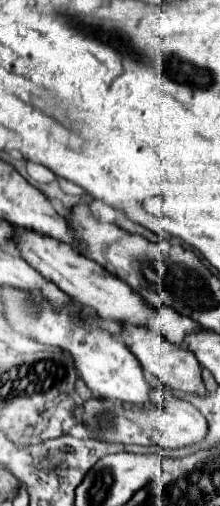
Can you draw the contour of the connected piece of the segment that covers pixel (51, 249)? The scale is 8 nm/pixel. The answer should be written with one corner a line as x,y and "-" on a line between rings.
18,229
18,231
20,231
18,233
18,253
36,271
40,271
46,279
54,281
62,291
66,291
74,301
78,301
80,305
86,305
88,309
96,311
98,315
114,319
114,321
152,329
158,335
166,337
170,343
178,343
178,345
184,345
184,337
188,337
190,333
200,329
200,325
196,321
192,321
190,317
186,317
170,307
158,309
158,307
150,305
148,301
144,301
136,291
130,293
130,287
126,283
122,283
122,279
118,279
116,275
102,269
96,261
76,253
74,249
70,249
70,245
60,243
52,237
44,237
34,231
28,231
28,229
24,229
24,231

